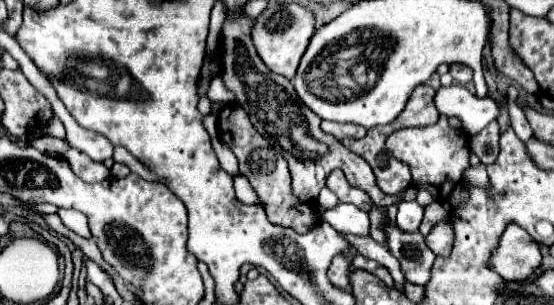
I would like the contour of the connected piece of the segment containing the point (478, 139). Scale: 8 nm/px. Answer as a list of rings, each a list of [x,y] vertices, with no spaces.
[[[490,122],[482,132],[470,138],[470,150],[480,158],[480,162],[490,164],[498,156],[498,136],[500,136],[500,126],[498,122]]]

